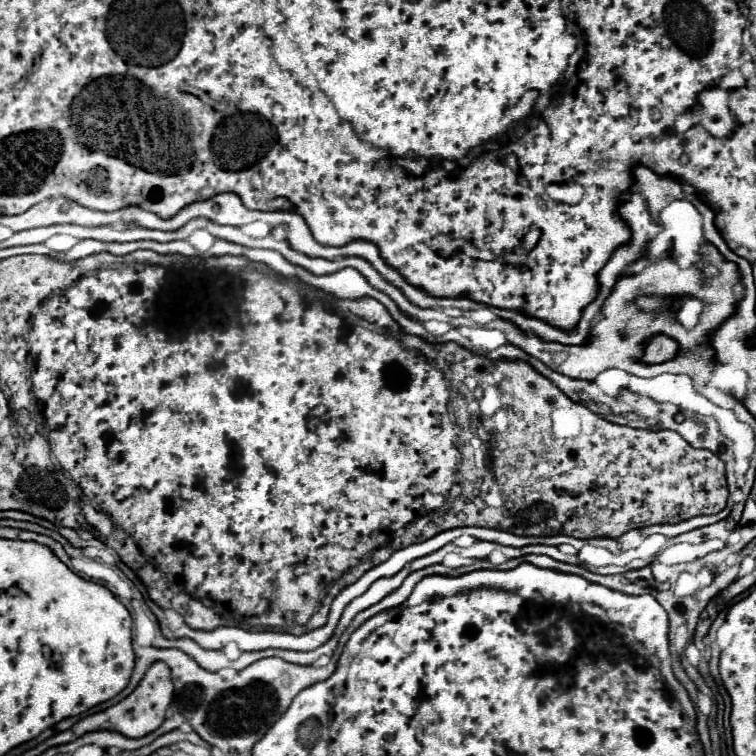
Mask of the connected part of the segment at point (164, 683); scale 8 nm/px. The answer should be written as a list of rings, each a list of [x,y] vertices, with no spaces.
[[[155,662],[155,664],[151,664],[151,668],[145,672],[143,680],[137,684],[137,688],[127,698],[123,698],[121,702],[117,702],[115,706],[111,706],[107,710],[81,718],[75,726],[71,726],[71,740],[79,738],[87,732],[95,732],[95,730],[115,730],[127,738],[141,738],[161,726],[171,700],[173,700],[171,670],[165,662]]]

